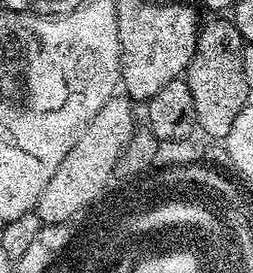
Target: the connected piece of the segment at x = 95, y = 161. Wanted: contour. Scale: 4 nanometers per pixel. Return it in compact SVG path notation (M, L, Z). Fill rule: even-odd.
M117 95L106 99L105 105L98 110L100 119L104 119L106 127L98 127L98 115L90 119L86 131L82 131L78 143L70 147L70 152L66 154L66 159L58 163L58 171L50 178L50 183L46 183L42 195L38 195L38 203L34 212L39 215L41 222L50 224L69 224L84 211L84 201L92 201L96 193L100 193L100 185L104 185L104 177L108 177L108 169L117 163L121 152L130 143L133 133L138 128L138 113L134 109L133 102L127 96ZM66 169L74 169L76 177L66 177Z

